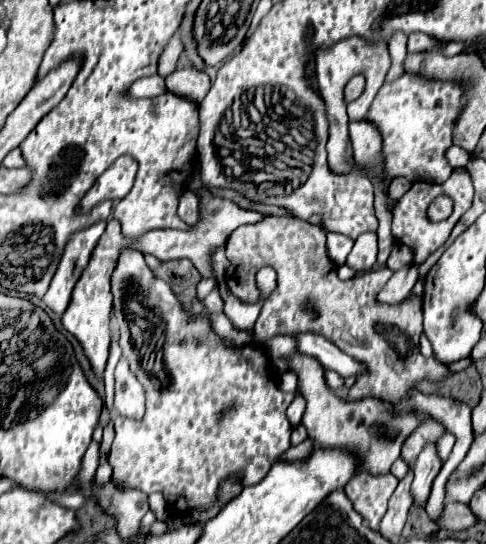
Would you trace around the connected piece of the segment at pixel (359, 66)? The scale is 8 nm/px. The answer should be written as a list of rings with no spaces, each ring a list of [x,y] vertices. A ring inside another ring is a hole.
[[[347,38],[339,44],[327,46],[315,52],[315,68],[319,91],[325,100],[325,114],[329,120],[329,140],[327,140],[327,162],[329,168],[337,174],[343,172],[355,172],[355,164],[347,164],[343,160],[345,148],[349,144],[349,132],[347,132],[347,122],[350,120],[359,121],[367,114],[377,90],[381,88],[385,81],[385,76],[391,66],[391,56],[385,44],[379,42],[369,42],[363,38]],[[387,68],[387,70],[385,70]],[[356,74],[363,74],[367,80],[367,86],[359,98],[349,104],[344,100],[344,87],[348,81]],[[347,106],[347,112],[345,112]],[[347,114],[349,118],[347,118]]]

